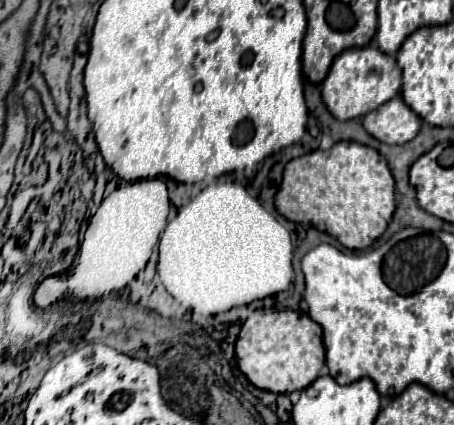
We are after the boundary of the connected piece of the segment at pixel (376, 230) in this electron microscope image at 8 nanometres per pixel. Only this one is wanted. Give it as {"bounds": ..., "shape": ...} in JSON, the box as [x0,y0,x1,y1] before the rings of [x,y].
{"bounds":[275,142,395,250],"shape":[[[337,142],[331,150],[315,150],[287,164],[275,206],[289,220],[317,226],[349,250],[363,250],[385,232],[395,212],[395,180],[375,148]]]}

